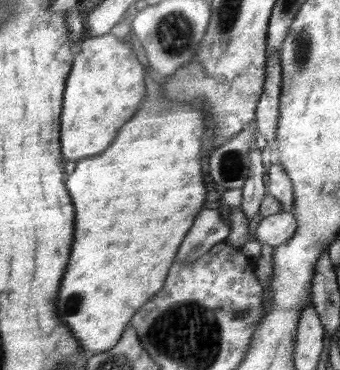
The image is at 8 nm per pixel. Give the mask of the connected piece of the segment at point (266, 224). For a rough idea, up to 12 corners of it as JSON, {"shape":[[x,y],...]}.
{"shape":[[292,211],[263,218],[256,239],[273,248],[290,241],[298,229]]}

